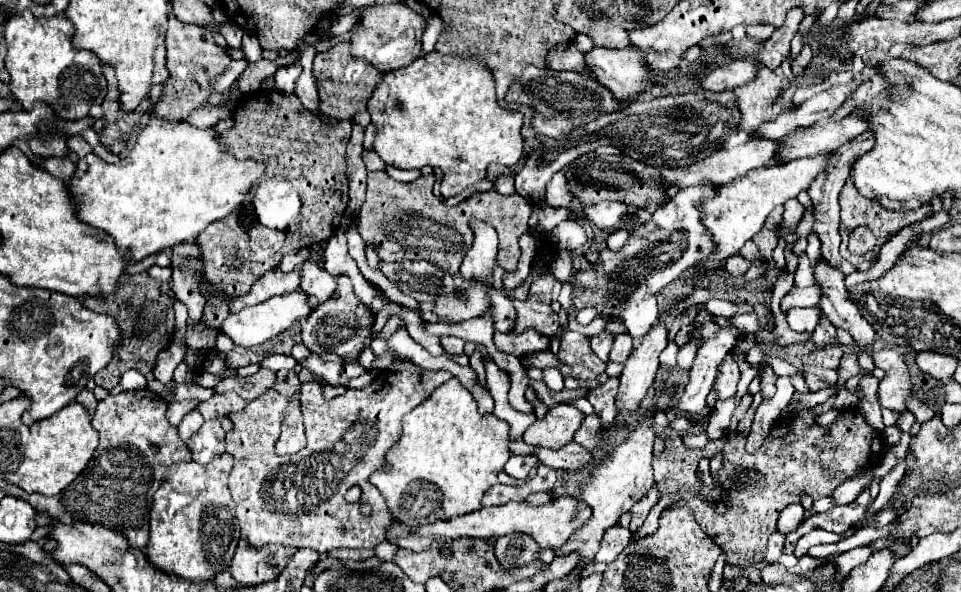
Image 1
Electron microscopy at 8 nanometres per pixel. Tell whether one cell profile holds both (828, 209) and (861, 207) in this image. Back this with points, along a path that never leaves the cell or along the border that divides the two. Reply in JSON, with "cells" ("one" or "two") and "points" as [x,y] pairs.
{"cells":"two","points":[[848,259],[843,258],[843,255],[839,252],[841,245],[839,196],[846,181],[850,178]]}

